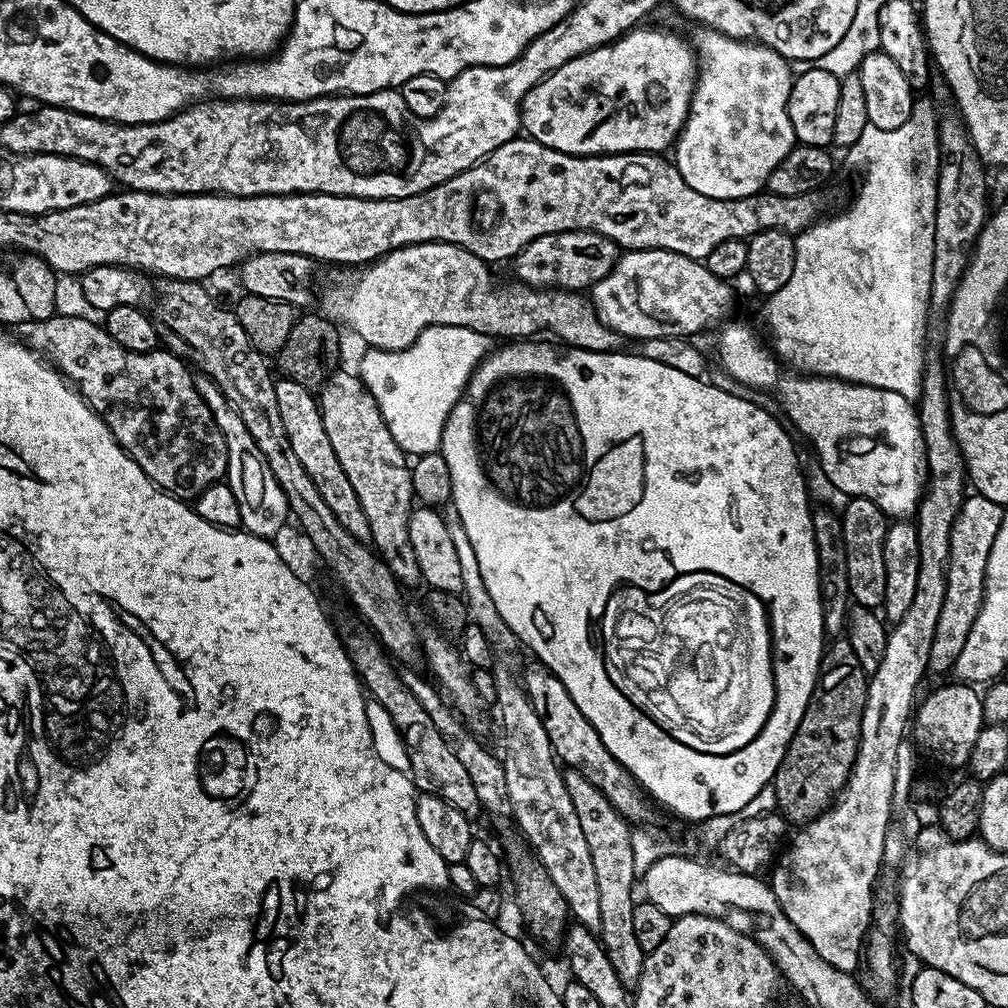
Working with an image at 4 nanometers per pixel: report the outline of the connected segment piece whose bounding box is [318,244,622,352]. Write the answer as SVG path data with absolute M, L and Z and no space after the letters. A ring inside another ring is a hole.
M411 244L405 248L399 248L393 252L388 252L380 259L372 261L371 264L361 267L359 270L352 270L348 277L345 278L341 284L332 284L324 293L319 293L318 304L320 300L320 308L324 311L324 316L333 325L345 324L350 331L356 336L361 336L365 340L365 345L368 348L381 348L387 352L401 352L411 346L418 338L418 334L422 334L422 330L426 330L435 324L442 326L462 326L463 328L473 328L479 332L484 332L489 338L496 338L496 336L508 336L504 338L532 338L537 334L536 332L553 332L560 340L565 340L565 345L573 348L585 348L586 350L594 350L595 352L614 352L621 347L622 337L615 332L610 326L606 326L600 321L600 316L596 309L592 306L592 301L587 295L580 292L566 292L563 290L549 290L546 288L532 288L528 284L521 284L519 282L511 282L512 284L504 284L499 288L496 285L496 280L492 277L492 272L489 265L482 258L478 258L474 254L470 254L470 250L459 248L453 244Z

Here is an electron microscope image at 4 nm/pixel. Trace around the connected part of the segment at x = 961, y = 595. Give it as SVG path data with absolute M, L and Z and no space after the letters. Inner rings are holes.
M968 494L950 534L950 554L948 555L948 573L946 574L946 602L942 602L942 614L938 618L938 630L934 630L934 646L930 646L928 672L944 672L955 669L958 654L966 646L966 634L980 613L984 601L984 579L986 578L986 560L990 558L990 546L1002 526L1006 514L1005 505L990 502L990 498L979 494Z

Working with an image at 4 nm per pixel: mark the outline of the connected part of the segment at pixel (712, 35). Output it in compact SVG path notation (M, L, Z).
M703 26L695 30L690 43L702 67L698 72L696 93L692 96L692 111L674 145L676 169L682 178L686 178L686 186L694 186L694 190L706 194L706 198L733 200L756 196L765 191L768 179L782 158L786 158L798 144L788 113L793 65L782 54L754 40L735 40Z

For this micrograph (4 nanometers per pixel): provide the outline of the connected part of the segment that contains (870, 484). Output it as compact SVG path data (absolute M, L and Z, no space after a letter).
M728 322L719 329L720 341L716 348L720 351L720 365L737 385L748 388L776 388L776 396L788 415L787 423L797 433L801 432L812 443L816 456L820 459L819 471L834 482L838 490L848 497L861 496L874 502L889 518L908 518L920 506L928 482L928 463L926 462L926 442L922 438L920 413L911 400L902 398L894 390L882 390L878 386L851 384L836 380L832 376L809 376L791 374L780 380L781 361L771 347L760 341L760 336L748 324Z

